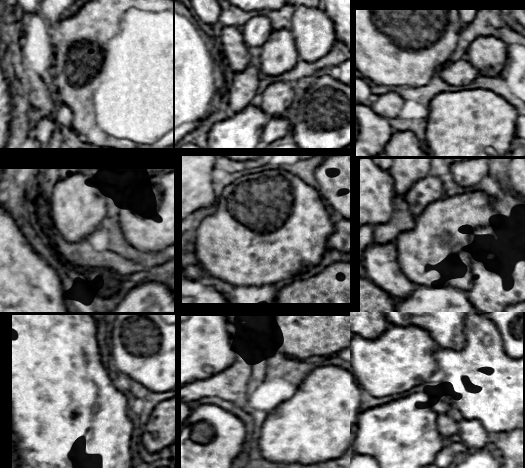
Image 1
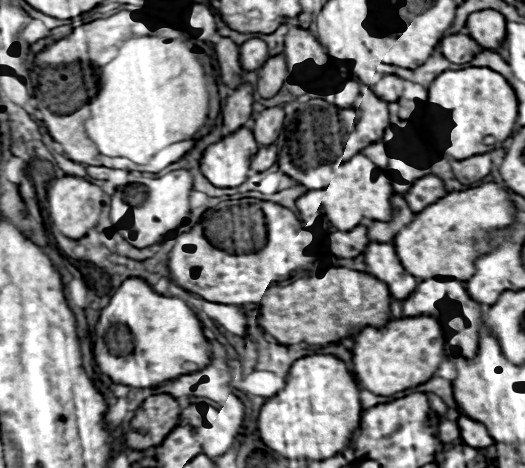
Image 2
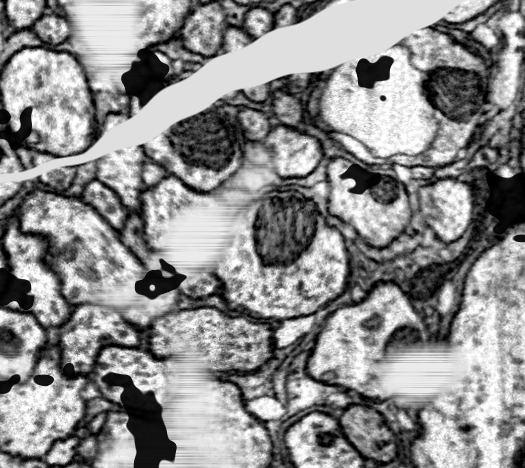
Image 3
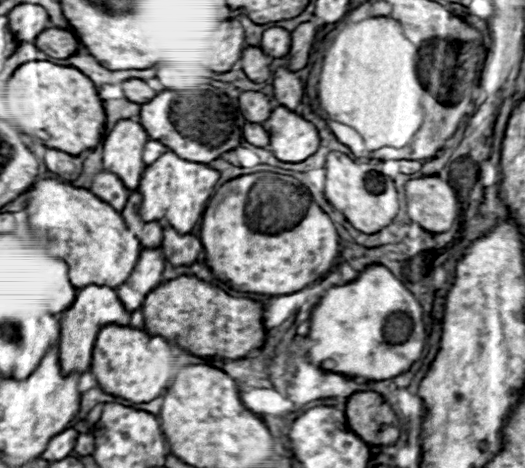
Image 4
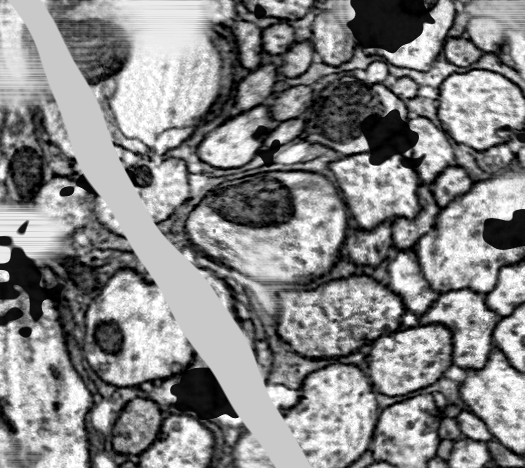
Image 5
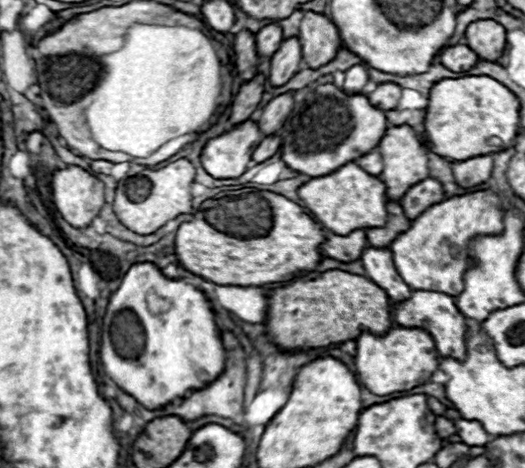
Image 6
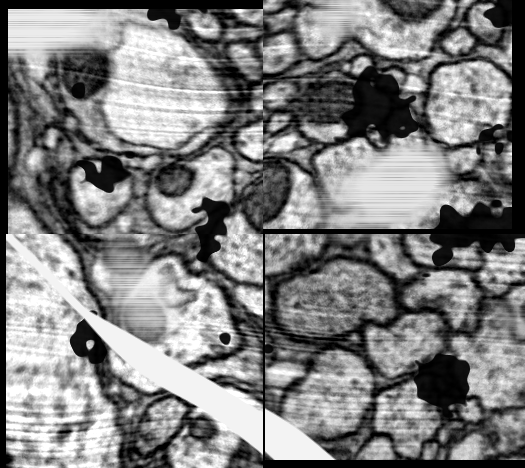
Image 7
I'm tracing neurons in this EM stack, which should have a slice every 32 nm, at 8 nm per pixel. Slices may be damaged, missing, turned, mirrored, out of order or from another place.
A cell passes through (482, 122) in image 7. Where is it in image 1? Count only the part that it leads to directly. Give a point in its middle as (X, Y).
(461, 125)

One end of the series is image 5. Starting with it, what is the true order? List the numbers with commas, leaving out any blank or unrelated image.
5, 4, 2, 3, 6, 7, 1

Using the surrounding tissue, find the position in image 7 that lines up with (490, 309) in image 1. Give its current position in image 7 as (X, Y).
(496, 289)

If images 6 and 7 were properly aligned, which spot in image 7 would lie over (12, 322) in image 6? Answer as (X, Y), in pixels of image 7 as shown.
(26, 319)

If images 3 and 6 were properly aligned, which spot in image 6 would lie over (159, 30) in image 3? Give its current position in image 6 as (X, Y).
(358, 42)

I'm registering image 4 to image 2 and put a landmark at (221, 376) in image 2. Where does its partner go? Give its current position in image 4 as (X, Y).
(293, 375)

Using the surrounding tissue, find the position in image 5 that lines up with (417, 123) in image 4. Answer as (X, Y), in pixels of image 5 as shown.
(113, 107)

